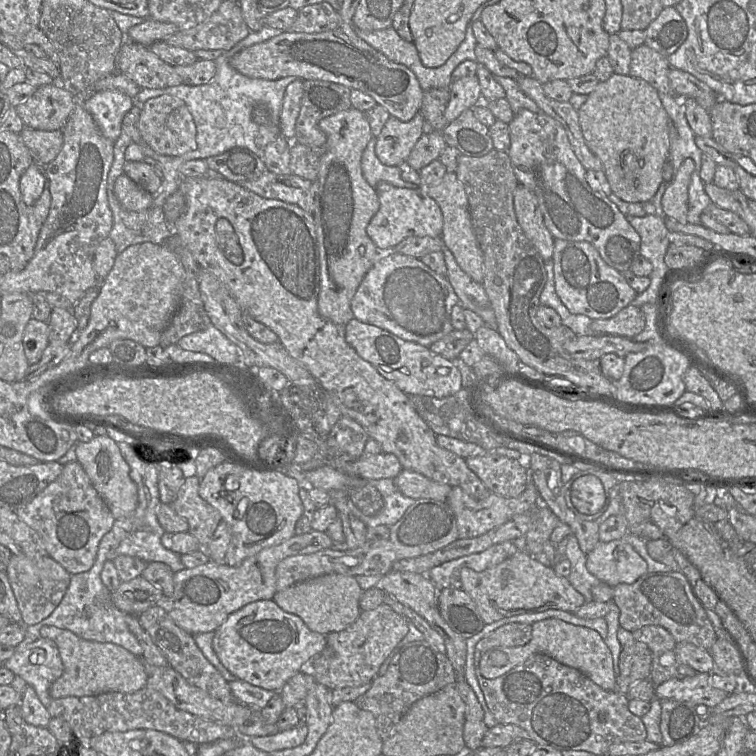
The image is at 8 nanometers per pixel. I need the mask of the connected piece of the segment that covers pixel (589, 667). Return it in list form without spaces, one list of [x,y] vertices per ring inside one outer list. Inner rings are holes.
[[[556,618],[538,621],[533,623],[531,626],[532,637],[527,644],[515,647],[493,648],[502,651],[508,657],[506,665],[501,667],[490,665],[490,650],[483,655],[480,661],[480,672],[484,678],[498,678],[515,666],[524,663],[532,655],[545,654],[563,665],[580,671],[603,690],[616,690],[616,675],[613,671],[612,653],[604,639],[596,630],[573,625]]]

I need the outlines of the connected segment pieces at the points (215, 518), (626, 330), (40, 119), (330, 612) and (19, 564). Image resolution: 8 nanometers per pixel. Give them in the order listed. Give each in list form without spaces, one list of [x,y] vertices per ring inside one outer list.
[[[196,475],[186,477],[170,505],[180,517],[188,522],[188,532],[198,540],[201,547],[210,542],[222,517],[216,508],[199,495],[200,480]]]
[[[629,304],[615,316],[608,319],[595,319],[590,324],[594,335],[613,335],[634,338],[645,328],[645,318],[641,308]]]
[[[59,82],[37,87],[25,102],[15,107],[24,127],[54,131],[62,130],[75,107],[75,97]]]
[[[326,574],[277,591],[272,599],[285,612],[299,616],[310,630],[327,635],[344,630],[357,620],[362,592],[354,576]]]
[[[12,554],[6,574],[25,627],[35,625],[51,615],[63,599],[71,580],[71,574],[50,556],[30,559]]]

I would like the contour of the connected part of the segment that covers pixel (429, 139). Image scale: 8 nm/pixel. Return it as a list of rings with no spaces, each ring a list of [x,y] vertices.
[[[427,129],[412,148],[406,162],[419,172],[432,161],[439,159],[446,146],[441,131]]]

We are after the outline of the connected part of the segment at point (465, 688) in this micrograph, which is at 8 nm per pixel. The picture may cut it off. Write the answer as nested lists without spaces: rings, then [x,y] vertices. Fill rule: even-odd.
[[[465,679],[456,682],[459,694],[466,705],[463,739],[468,750],[481,748],[482,740],[489,730],[484,722],[483,709],[472,688]]]

